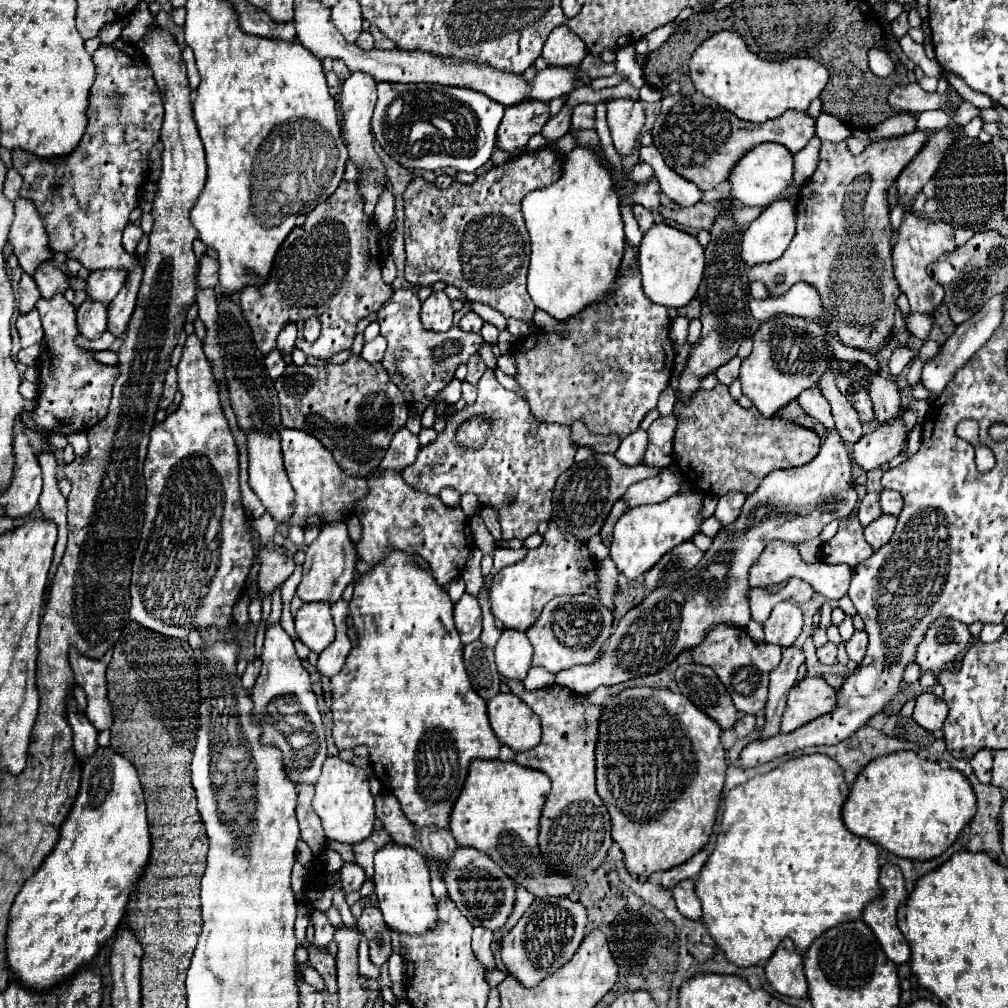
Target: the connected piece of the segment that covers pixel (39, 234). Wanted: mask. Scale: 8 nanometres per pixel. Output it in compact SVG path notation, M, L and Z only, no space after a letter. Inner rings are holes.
M18 198L14 202L14 222L10 228L8 242L14 246L14 254L22 270L34 276L36 268L52 258L52 248L48 244L48 234L42 218L36 212L36 206L30 200Z

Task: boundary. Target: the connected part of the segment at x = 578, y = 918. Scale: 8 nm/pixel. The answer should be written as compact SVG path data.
M570 898L534 900L532 906L518 920L518 924L504 936L504 940L502 940L502 962L508 970L508 974L514 976L522 986L536 988L544 978L554 974L558 968L562 968L574 956L584 934L586 934L586 912L584 912L584 906L580 902L572 902Z

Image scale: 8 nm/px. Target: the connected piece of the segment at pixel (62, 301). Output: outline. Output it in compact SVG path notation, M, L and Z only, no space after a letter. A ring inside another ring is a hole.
M54 296L52 300L40 298L36 304L44 326L44 338L40 342L40 354L36 368L40 374L40 392L36 396L34 410L22 410L20 418L30 430L40 430L44 434L74 434L88 430L98 424L106 412L112 398L112 386L120 374L118 366L106 366L98 362L88 350L78 347L74 338L79 334L76 324L76 308L64 298Z

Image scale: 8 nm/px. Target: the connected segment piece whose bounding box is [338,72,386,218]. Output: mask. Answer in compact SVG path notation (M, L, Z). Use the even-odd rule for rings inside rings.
M354 72L350 74L344 84L342 84L342 102L340 102L340 114L342 114L342 122L344 122L344 140L348 146L348 154L350 160L360 168L362 172L362 180L360 184L360 192L364 196L364 212L372 218L374 216L374 206L378 202L378 196L382 192L382 182L386 180L386 168L380 162L378 154L374 152L372 146L372 132L370 132L370 118L374 112L374 104L376 104L376 80L368 74L362 72Z

